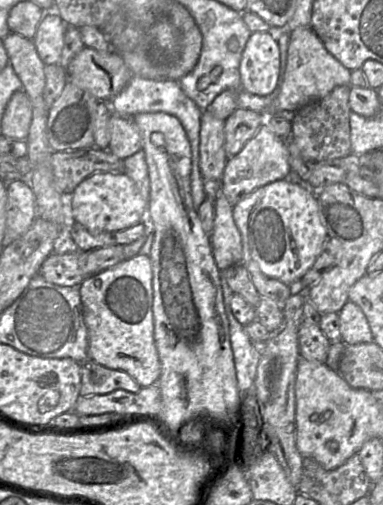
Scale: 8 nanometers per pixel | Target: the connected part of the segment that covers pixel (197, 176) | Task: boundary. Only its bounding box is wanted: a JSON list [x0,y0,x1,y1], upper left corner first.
[109,76,206,209]

